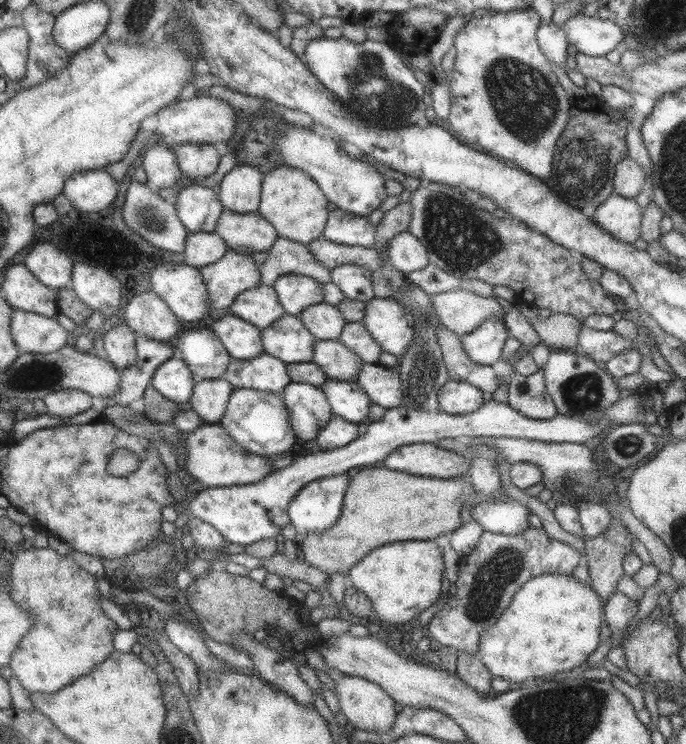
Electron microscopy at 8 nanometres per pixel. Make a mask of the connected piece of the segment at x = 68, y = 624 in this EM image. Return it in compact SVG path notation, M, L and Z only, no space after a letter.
M29 546L15 555L9 568L7 588L9 598L22 610L30 612L35 619L31 630L19 640L12 653L8 666L17 677L21 687L30 693L54 694L76 678L91 673L97 664L106 660L113 652L113 636L118 628L99 607L99 591L95 585L95 576L81 569L68 555L59 555L52 549Z

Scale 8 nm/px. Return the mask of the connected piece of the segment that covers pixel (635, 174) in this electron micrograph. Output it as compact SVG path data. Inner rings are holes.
M628 154L617 162L612 179L612 194L623 198L633 198L639 194L645 179L645 173L637 162L633 162Z

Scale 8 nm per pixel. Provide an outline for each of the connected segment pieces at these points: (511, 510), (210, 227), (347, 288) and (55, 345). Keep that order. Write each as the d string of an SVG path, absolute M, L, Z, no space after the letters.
M489 499L476 503L471 509L471 517L483 531L512 535L529 527L527 515L531 513L525 505L512 499L494 502Z
M199 184L183 187L173 202L179 221L188 233L213 232L224 210L217 194Z
M358 264L337 265L330 271L330 281L333 282L344 298L358 301L368 301L374 297L371 284L372 272Z
M13 309L9 332L19 353L50 353L66 344L68 331L54 317Z

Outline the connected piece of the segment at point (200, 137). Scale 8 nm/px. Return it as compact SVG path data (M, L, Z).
M202 94L199 96L193 96L191 98L183 97L179 101L173 101L171 104L160 108L157 112L157 125L156 130L159 134L160 139L167 136L171 140L172 144L215 144L217 143L228 143L236 138L233 135L235 132L235 111L227 101L218 99L217 97L212 97L210 94Z

